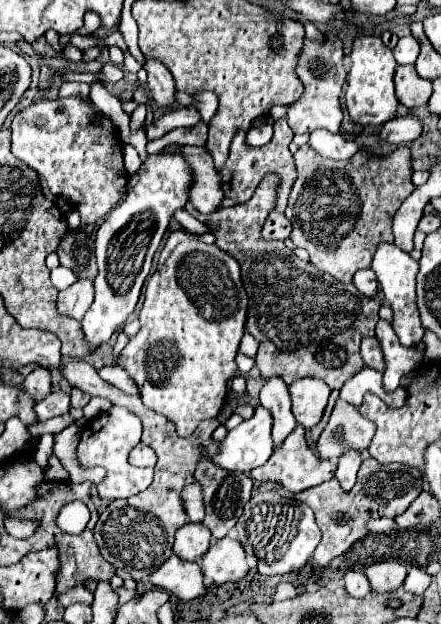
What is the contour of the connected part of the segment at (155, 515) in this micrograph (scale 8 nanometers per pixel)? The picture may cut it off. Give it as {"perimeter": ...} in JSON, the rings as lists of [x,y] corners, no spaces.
{"perimeter":[[[63,360],[63,372],[73,388],[79,388],[91,396],[107,398],[113,406],[125,406],[129,412],[139,416],[143,424],[141,442],[145,442],[157,452],[153,484],[135,496],[111,502],[95,524],[95,540],[99,544],[103,558],[111,562],[115,568],[129,572],[139,582],[151,576],[173,554],[171,548],[173,548],[175,532],[183,526],[183,522],[187,524],[187,512],[183,506],[181,492],[185,486],[195,482],[195,476],[193,476],[195,466],[205,458],[213,460],[215,454],[219,452],[221,442],[213,440],[213,430],[219,426],[219,420],[217,418],[203,420],[191,438],[179,438],[175,424],[171,420],[149,410],[141,402],[139,396],[127,396],[113,384],[101,380],[97,370],[91,364],[83,360]]]}

